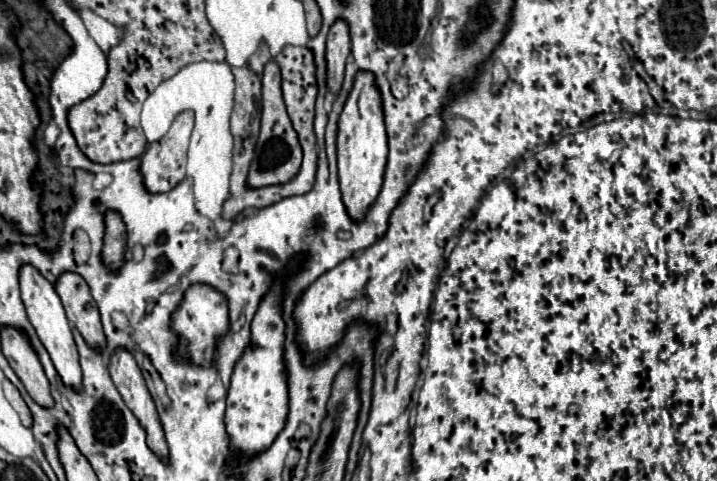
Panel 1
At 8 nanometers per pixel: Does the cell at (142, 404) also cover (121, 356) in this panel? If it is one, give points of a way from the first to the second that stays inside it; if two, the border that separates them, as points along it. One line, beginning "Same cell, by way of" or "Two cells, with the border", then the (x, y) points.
Same cell, by way of (138, 380)

